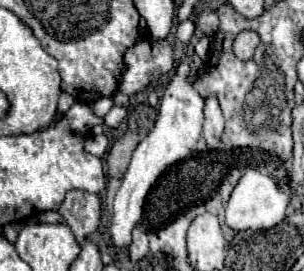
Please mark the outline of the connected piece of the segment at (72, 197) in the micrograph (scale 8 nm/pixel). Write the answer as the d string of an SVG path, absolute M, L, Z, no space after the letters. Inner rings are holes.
M69 190L61 208L57 210L65 224L71 228L75 240L79 244L85 242L85 238L97 230L101 220L101 202L99 196L89 194L85 190Z

